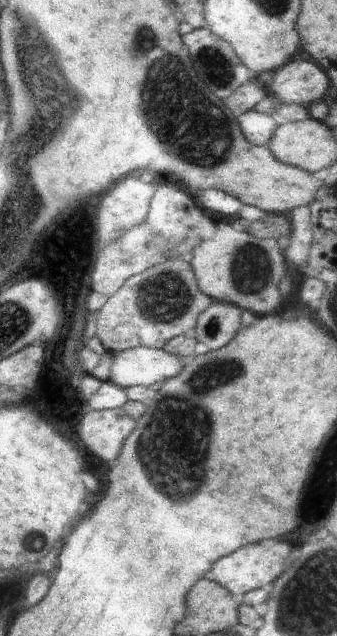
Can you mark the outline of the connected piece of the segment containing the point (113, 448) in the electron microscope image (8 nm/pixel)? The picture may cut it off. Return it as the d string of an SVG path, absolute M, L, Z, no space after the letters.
M121 407L116 409L99 410L99 412L87 412L79 424L79 438L85 442L85 446L99 456L103 462L115 462L115 458L121 452L124 440L133 432L136 420L129 418Z

